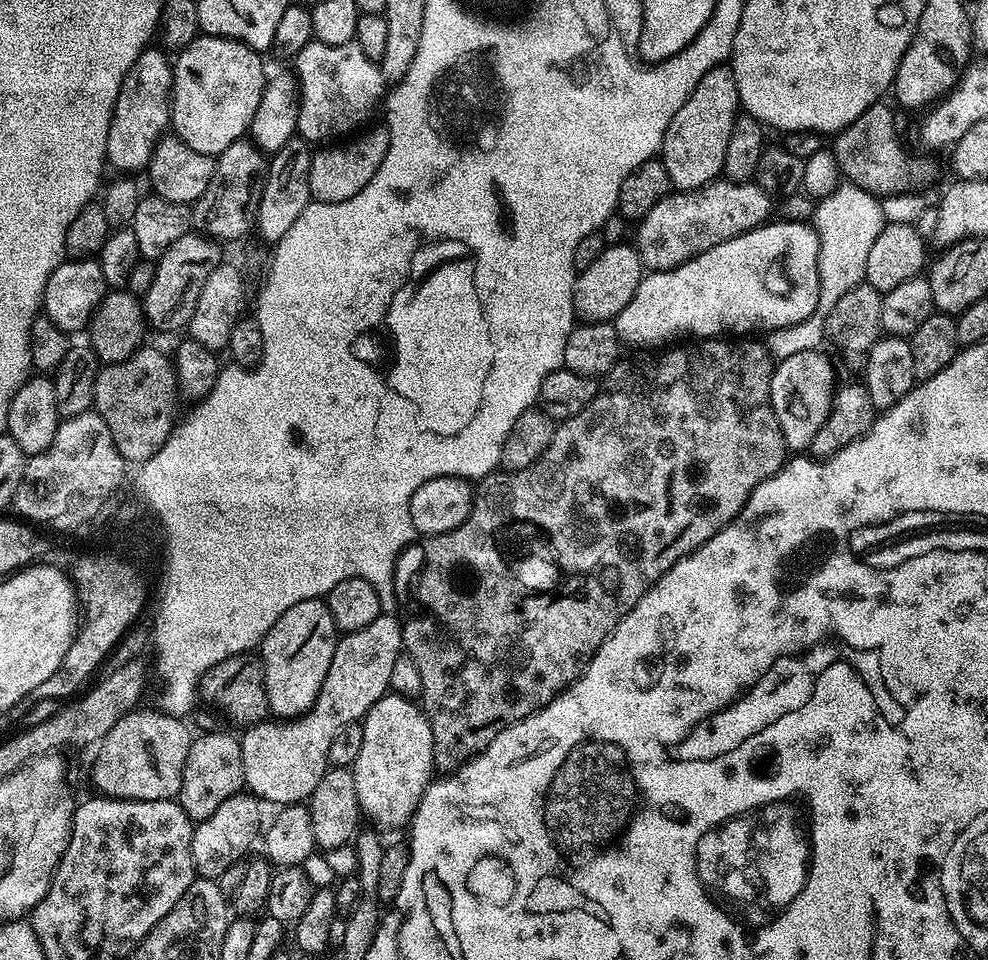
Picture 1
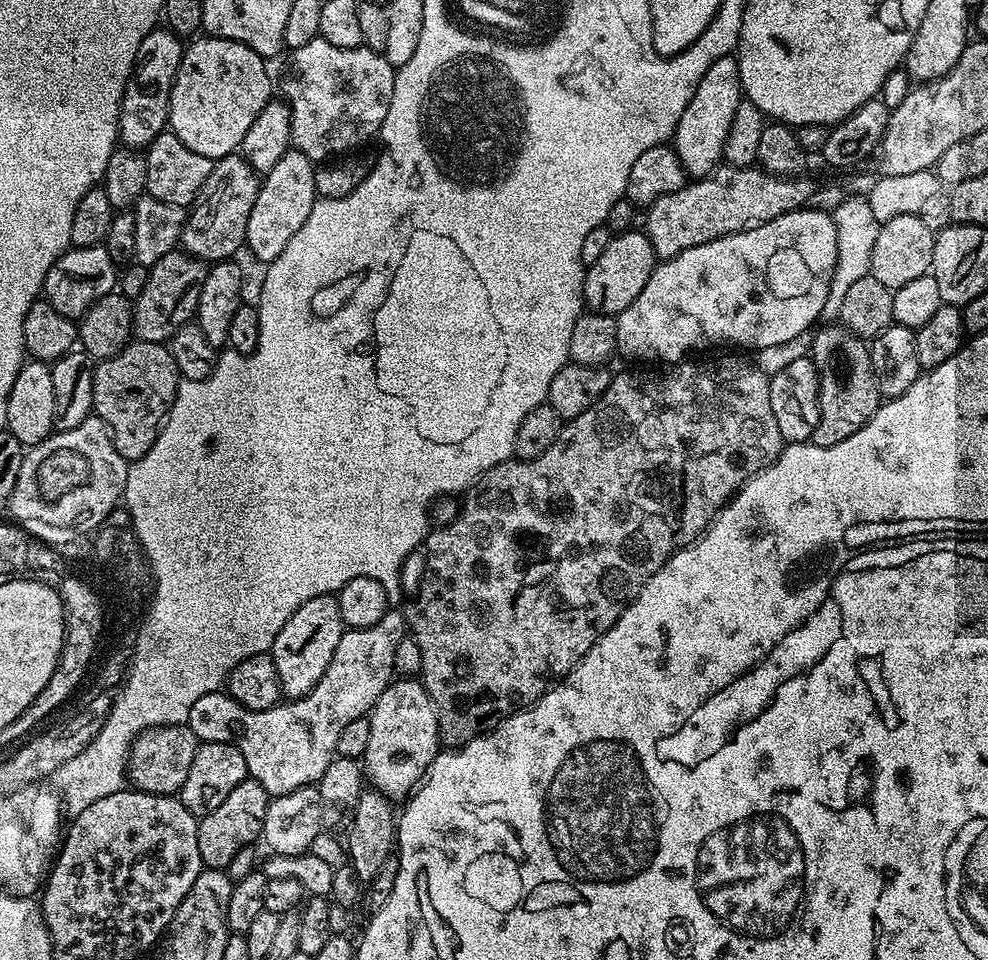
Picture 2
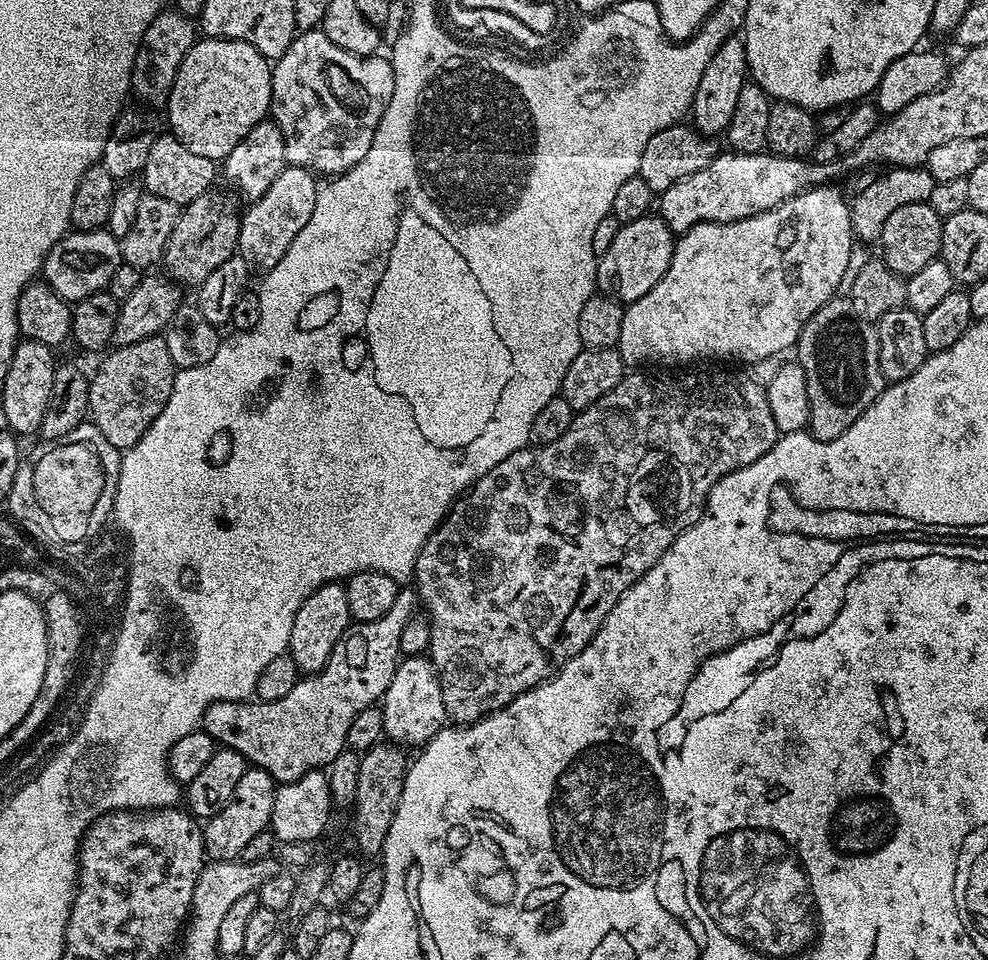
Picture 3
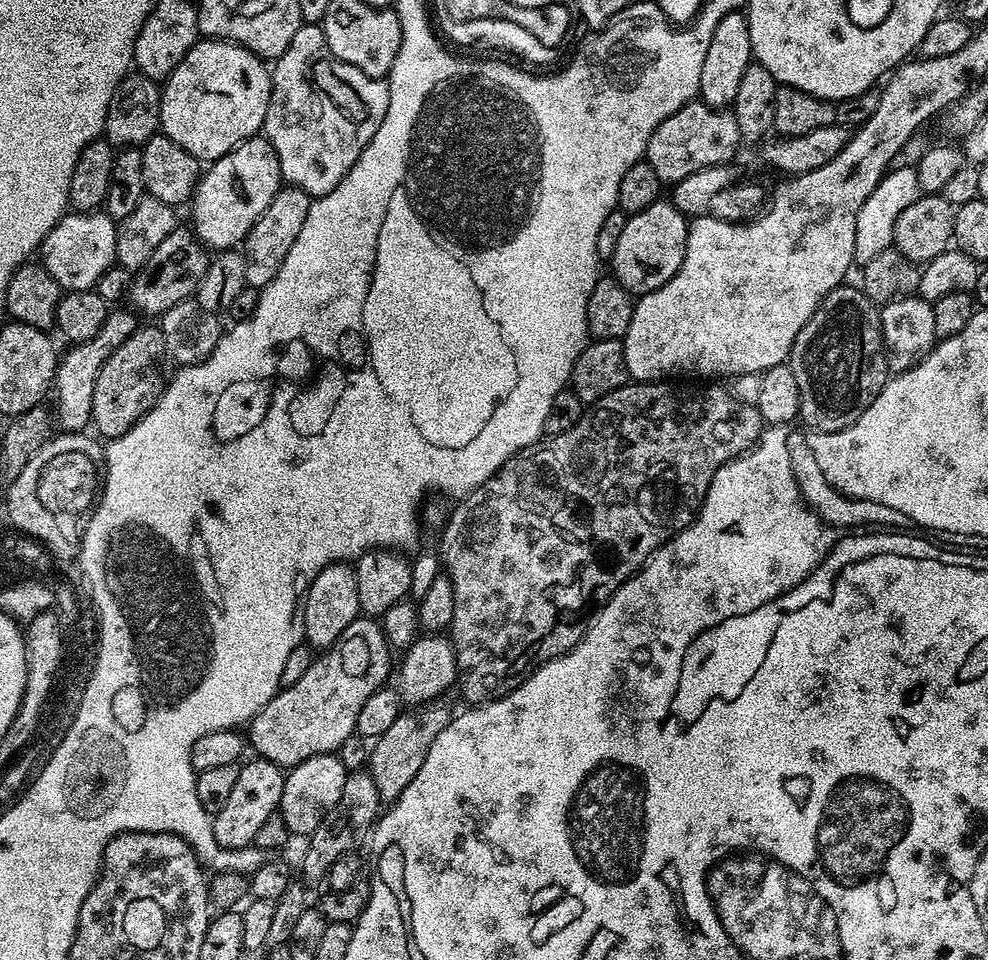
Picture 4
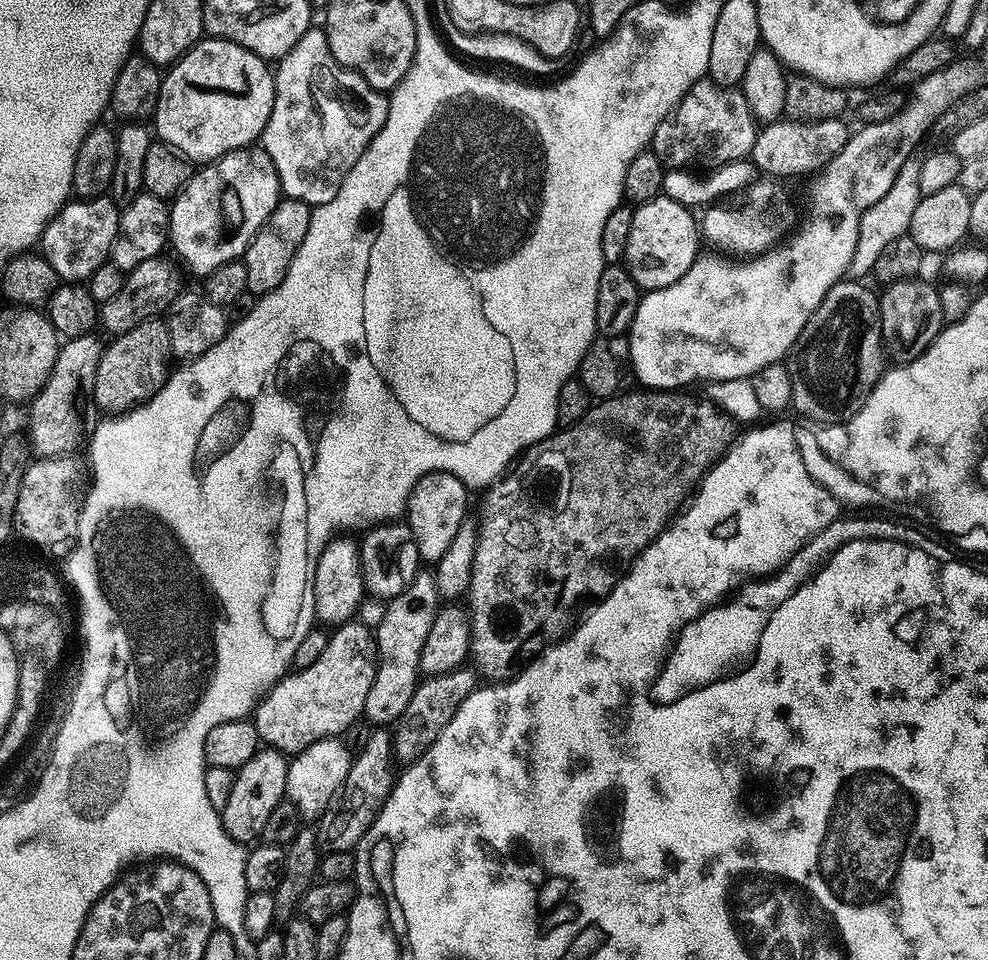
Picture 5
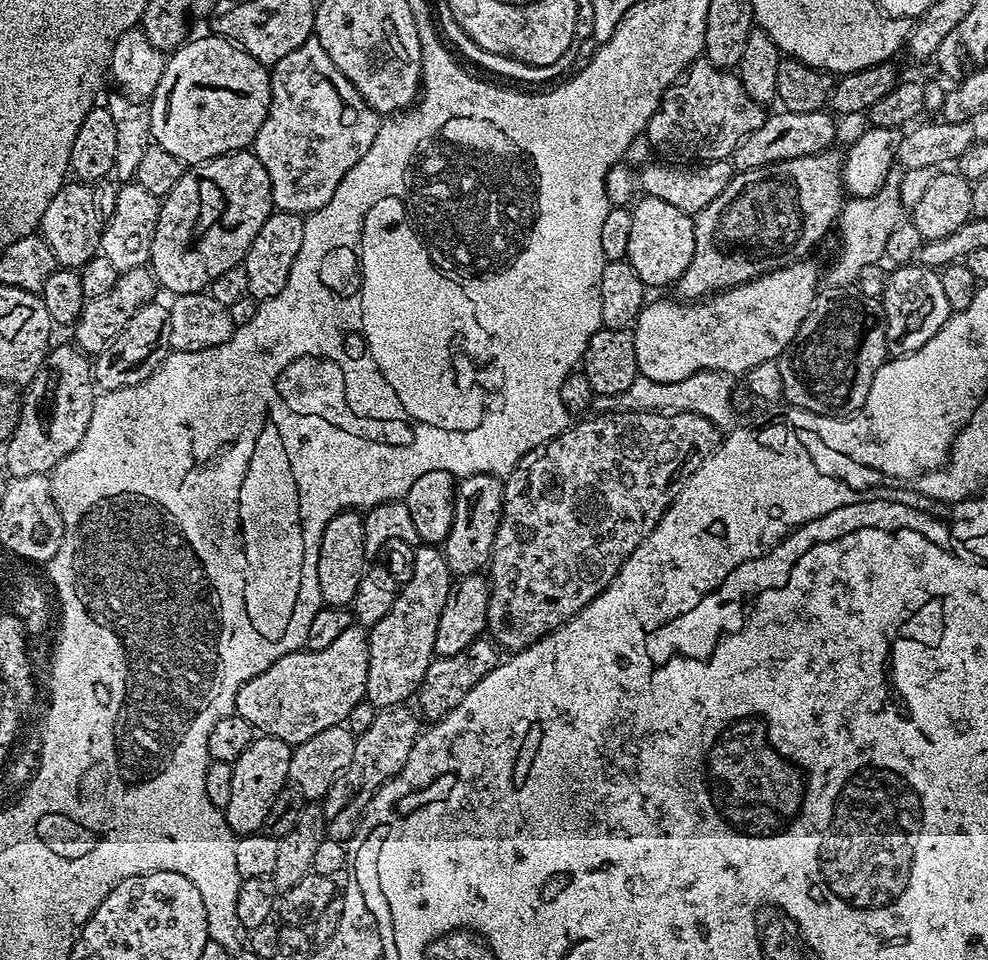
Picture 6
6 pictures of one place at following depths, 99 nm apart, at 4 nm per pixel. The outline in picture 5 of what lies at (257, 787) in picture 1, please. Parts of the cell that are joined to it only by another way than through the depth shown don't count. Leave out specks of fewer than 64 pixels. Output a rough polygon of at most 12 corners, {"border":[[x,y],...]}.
{"border":[[339,625],[318,662],[256,705],[256,733],[285,754],[363,717],[373,629]]}

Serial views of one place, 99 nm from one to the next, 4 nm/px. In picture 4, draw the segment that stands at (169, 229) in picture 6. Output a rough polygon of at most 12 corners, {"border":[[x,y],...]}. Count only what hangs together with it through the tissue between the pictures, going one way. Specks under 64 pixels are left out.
{"border":[[263,134],[211,161],[194,232],[232,250],[282,187]]}

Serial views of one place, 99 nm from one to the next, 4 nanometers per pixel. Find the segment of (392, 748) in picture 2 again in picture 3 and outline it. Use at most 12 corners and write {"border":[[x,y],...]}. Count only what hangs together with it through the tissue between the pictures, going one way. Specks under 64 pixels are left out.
{"border":[[405,656],[384,691],[385,737],[419,749],[448,715],[436,667]]}

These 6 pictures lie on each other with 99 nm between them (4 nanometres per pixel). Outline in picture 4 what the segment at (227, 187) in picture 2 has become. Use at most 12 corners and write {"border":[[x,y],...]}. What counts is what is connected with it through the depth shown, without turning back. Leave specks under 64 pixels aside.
{"border":[[177,226],[126,300],[159,318],[195,297],[210,252]]}

